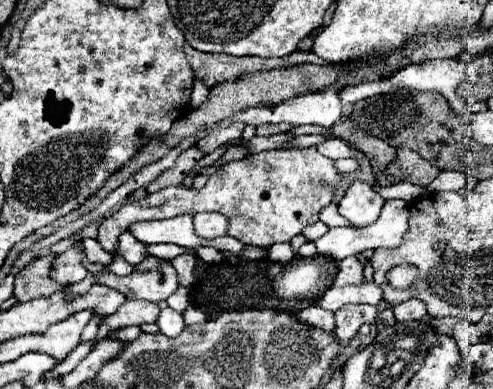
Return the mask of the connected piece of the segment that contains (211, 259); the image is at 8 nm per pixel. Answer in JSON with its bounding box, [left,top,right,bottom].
[197,246,221,264]

